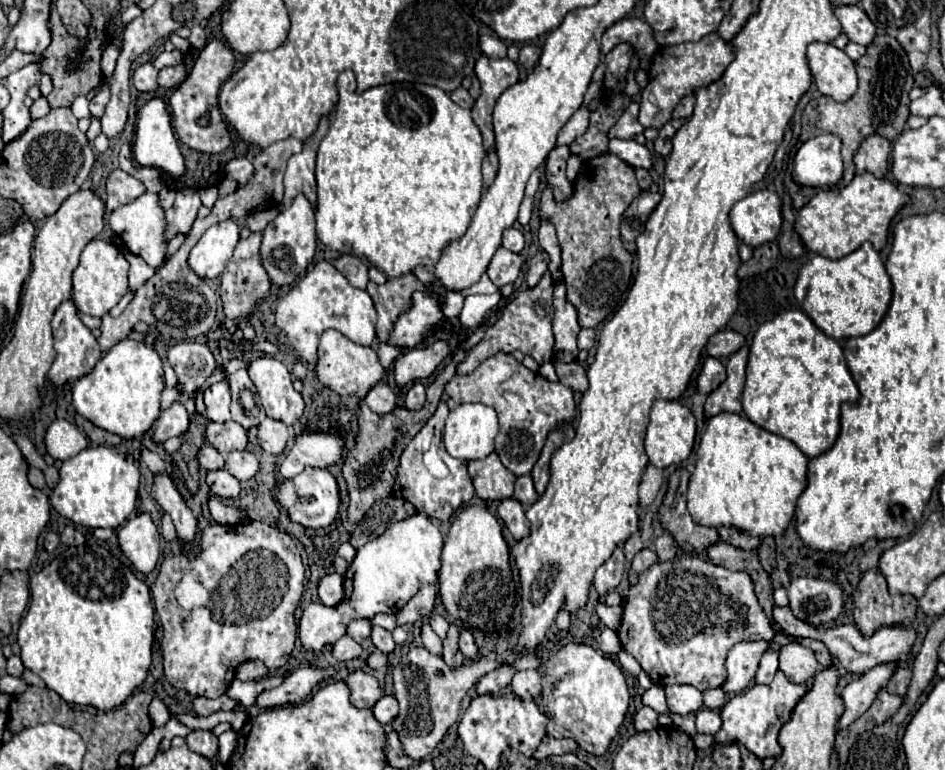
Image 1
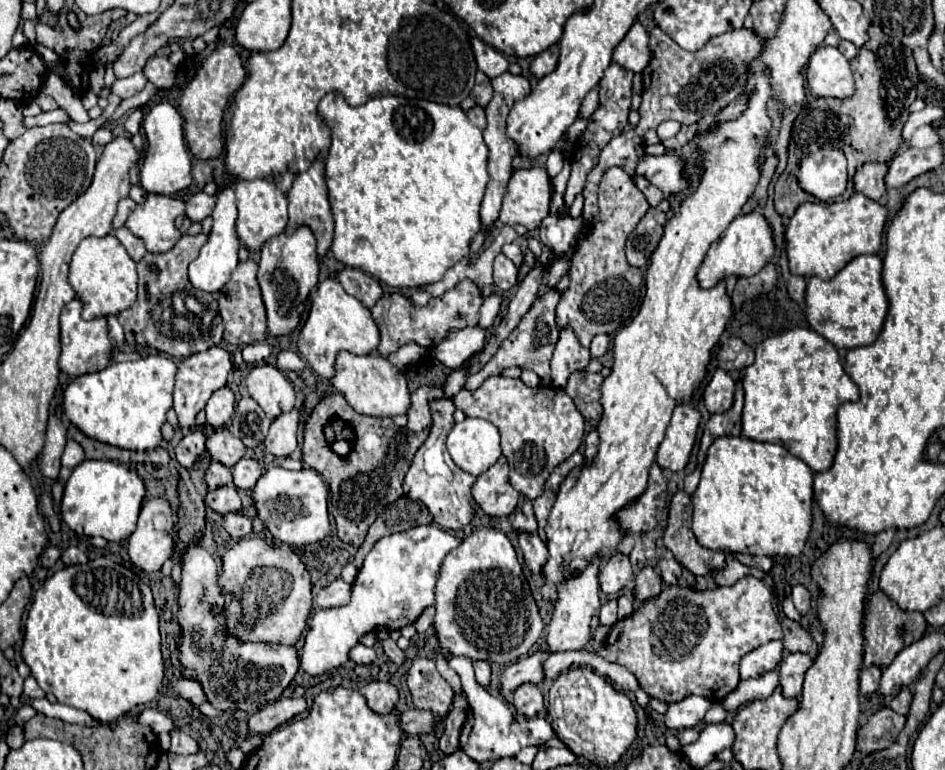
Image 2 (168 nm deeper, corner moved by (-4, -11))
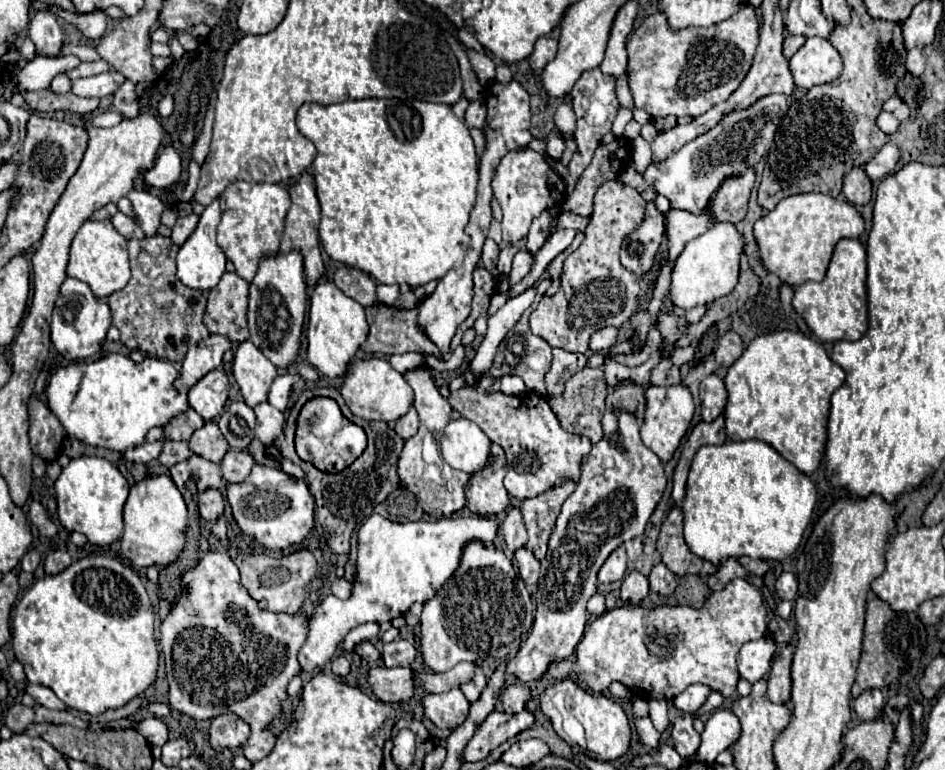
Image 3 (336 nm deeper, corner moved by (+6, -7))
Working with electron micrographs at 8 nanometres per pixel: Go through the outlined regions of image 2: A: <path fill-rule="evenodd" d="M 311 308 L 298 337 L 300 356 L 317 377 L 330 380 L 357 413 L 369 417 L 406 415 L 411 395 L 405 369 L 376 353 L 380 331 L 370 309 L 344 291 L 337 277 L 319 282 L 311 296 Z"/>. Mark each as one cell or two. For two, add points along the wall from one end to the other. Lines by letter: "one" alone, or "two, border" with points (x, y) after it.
A: two, border (375, 353), (359, 355), (341, 350), (336, 355), (335, 372), (330, 380)

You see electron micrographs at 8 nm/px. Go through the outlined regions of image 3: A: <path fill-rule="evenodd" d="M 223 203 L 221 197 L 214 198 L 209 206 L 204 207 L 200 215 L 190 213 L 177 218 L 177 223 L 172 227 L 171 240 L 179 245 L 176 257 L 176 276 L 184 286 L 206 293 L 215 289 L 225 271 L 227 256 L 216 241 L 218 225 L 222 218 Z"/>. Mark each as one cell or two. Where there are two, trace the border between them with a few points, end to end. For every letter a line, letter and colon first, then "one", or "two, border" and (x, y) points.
A: two, border (200, 215), (196, 227), (179, 245)

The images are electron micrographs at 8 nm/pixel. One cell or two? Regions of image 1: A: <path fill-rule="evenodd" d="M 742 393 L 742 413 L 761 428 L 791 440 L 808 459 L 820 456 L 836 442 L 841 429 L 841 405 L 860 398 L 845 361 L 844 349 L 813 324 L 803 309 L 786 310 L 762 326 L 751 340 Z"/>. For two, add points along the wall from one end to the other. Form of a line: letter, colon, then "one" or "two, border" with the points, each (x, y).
A: one

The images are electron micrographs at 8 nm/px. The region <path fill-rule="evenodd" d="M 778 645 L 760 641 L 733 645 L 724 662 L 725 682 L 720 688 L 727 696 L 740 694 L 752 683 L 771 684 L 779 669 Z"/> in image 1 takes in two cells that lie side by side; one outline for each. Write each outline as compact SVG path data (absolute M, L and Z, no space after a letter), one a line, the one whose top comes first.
M764 640L740 642L733 645L724 662L726 678L720 687L723 693L727 696L736 695L748 689L754 683L763 653L770 646L771 644Z
M771 644L769 649L763 653L759 663L759 669L754 678L754 683L761 685L771 684L779 669L779 650L778 645Z

